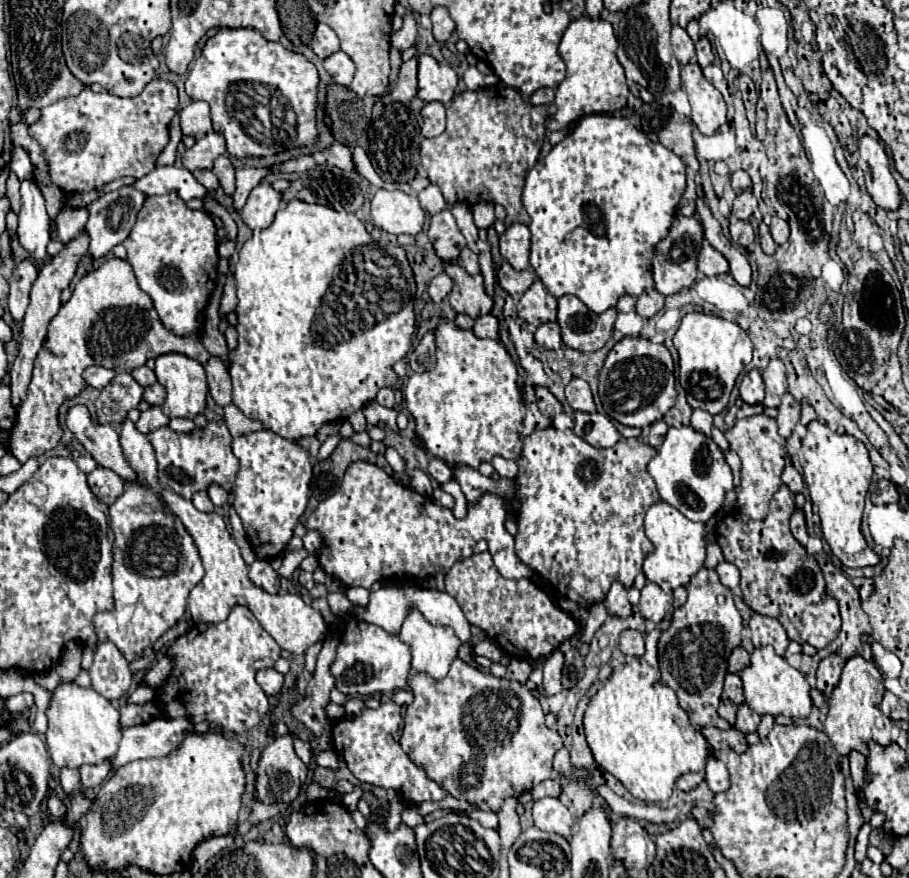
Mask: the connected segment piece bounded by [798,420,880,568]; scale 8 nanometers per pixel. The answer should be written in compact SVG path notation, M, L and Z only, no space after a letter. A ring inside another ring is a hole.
M812 420L806 430L808 432L802 438L802 446L798 450L798 460L812 504L816 506L820 516L824 540L828 542L832 554L848 568L864 568L878 564L880 558L870 550L860 532L864 498L874 472L866 446L854 436L836 434L824 422L818 420Z

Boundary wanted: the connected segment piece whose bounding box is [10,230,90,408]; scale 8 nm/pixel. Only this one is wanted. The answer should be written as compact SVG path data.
M82 230L76 238L68 240L62 246L62 250L56 256L50 258L50 262L46 266L42 266L36 282L32 284L30 304L28 304L28 310L26 310L24 320L22 320L22 342L20 342L20 350L18 350L18 356L16 356L16 360L14 360L12 368L10 368L10 390L12 390L12 406L14 408L18 408L22 404L22 400L26 398L26 390L28 390L28 384L30 384L30 378L32 378L32 366L34 366L36 354L42 348L42 342L46 338L48 322L54 318L54 314L60 308L60 292L74 278L76 268L78 268L78 262L86 256L88 244L90 244L90 238L88 238L86 230Z

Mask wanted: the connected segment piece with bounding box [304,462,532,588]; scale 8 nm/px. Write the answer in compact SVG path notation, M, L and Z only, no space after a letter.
M354 462L346 468L340 488L318 504L304 526L322 534L318 562L326 574L342 586L370 588L376 580L390 576L410 576L422 582L440 570L446 574L458 558L472 554L480 538L488 540L494 560L498 558L498 572L504 578L530 578L532 570L516 556L514 538L508 534L504 522L506 502L494 494L484 494L478 504L468 506L464 520L456 520L452 510L398 484L376 464Z

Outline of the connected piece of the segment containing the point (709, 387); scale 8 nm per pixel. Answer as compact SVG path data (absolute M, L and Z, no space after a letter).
M690 312L682 318L672 342L680 356L678 382L686 390L688 404L710 414L722 412L728 406L728 396L738 374L752 360L752 342L748 334L736 322L728 322L714 314Z

